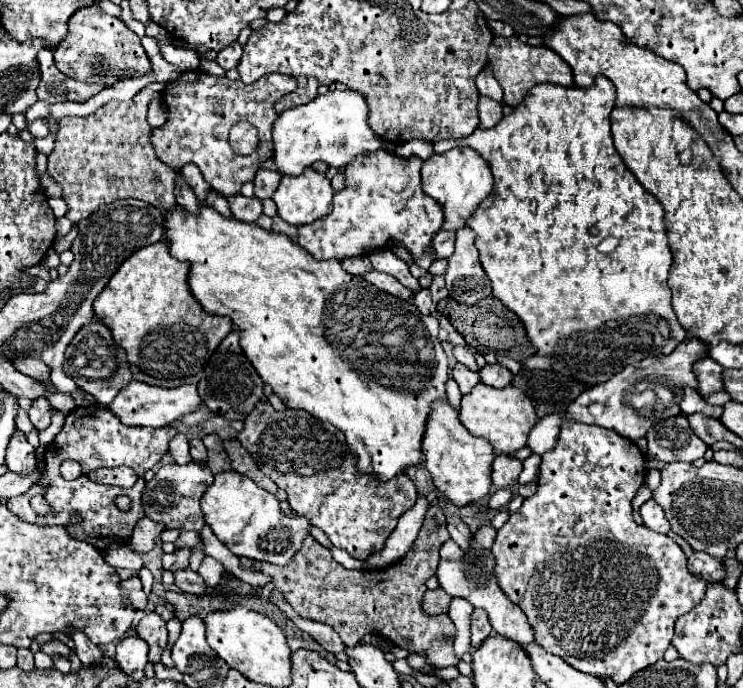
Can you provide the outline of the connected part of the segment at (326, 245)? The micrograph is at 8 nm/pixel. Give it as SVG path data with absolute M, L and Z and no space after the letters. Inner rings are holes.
M383 148L373 154L361 154L361 158L355 158L345 166L345 188L341 192L335 192L333 212L315 220L313 224L299 226L299 238L297 238L299 246L309 250L317 260L327 260L327 258L345 260L351 256L367 256L377 248L385 248L393 242L399 242L413 254L415 264L427 270L435 260L433 238L441 230L445 216L443 216L443 206L437 200L429 198L421 188L421 166L423 160L417 156L401 158Z

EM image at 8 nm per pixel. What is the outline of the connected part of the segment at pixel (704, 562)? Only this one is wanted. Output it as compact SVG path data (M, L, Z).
M693 552L689 556L689 570L693 570L693 574L701 574L701 578L709 578L709 582L721 582L727 576L723 560L707 552Z

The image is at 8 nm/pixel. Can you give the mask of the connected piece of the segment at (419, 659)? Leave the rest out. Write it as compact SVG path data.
M411 652L407 656L407 662L409 666L415 670L415 672L433 672L435 668L427 662L427 654L417 654L417 652Z

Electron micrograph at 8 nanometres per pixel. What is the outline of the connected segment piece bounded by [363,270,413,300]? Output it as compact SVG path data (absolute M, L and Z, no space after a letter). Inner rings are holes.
M371 270L371 272L363 274L363 278L365 278L369 284L377 286L379 290L383 290L383 292L389 292L389 294L393 294L393 296L397 296L397 298L409 300L409 298L413 296L413 292L411 292L409 288L401 286L401 282L397 282L397 280L395 280L393 276L389 276L389 274L383 274L383 272Z

